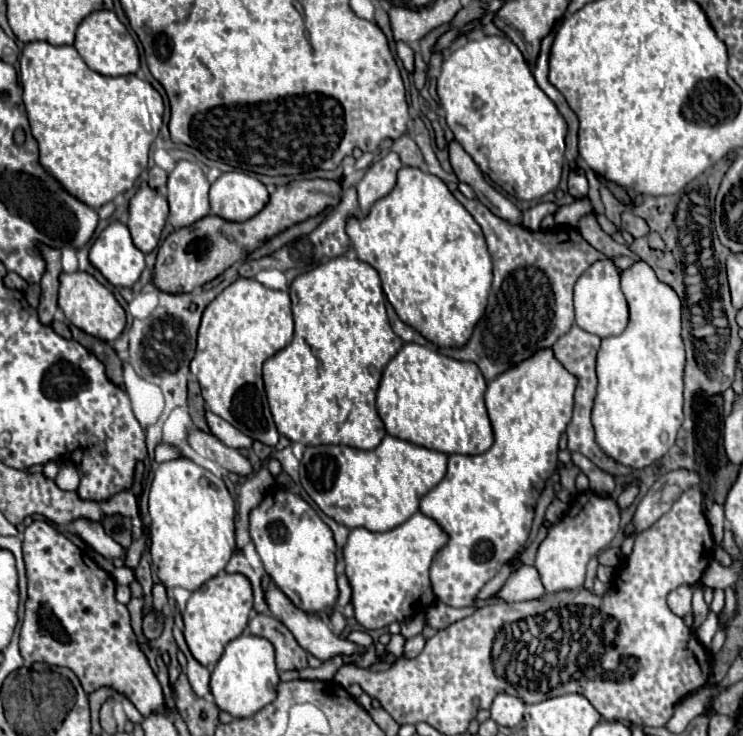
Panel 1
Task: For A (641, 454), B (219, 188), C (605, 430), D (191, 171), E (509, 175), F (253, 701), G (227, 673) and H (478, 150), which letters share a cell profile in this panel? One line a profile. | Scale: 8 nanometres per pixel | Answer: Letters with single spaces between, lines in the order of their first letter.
A C
B
D
E H
F G

